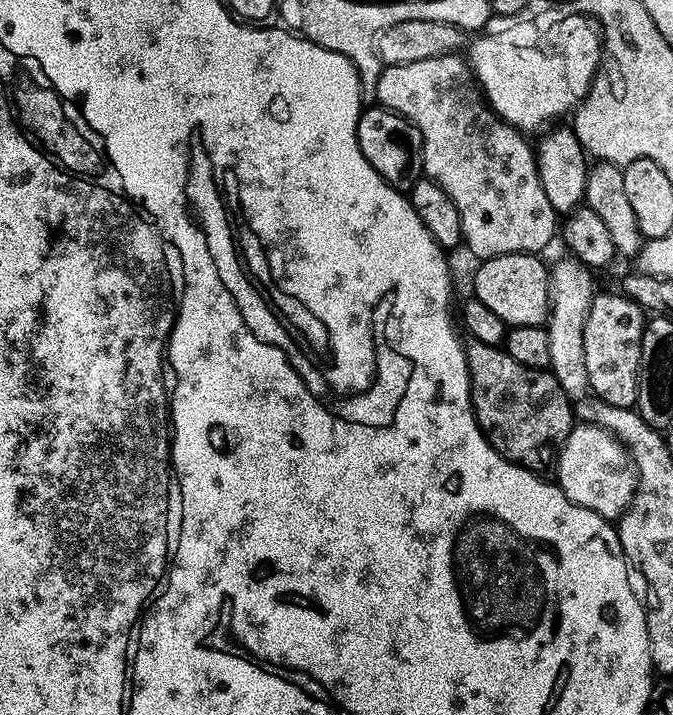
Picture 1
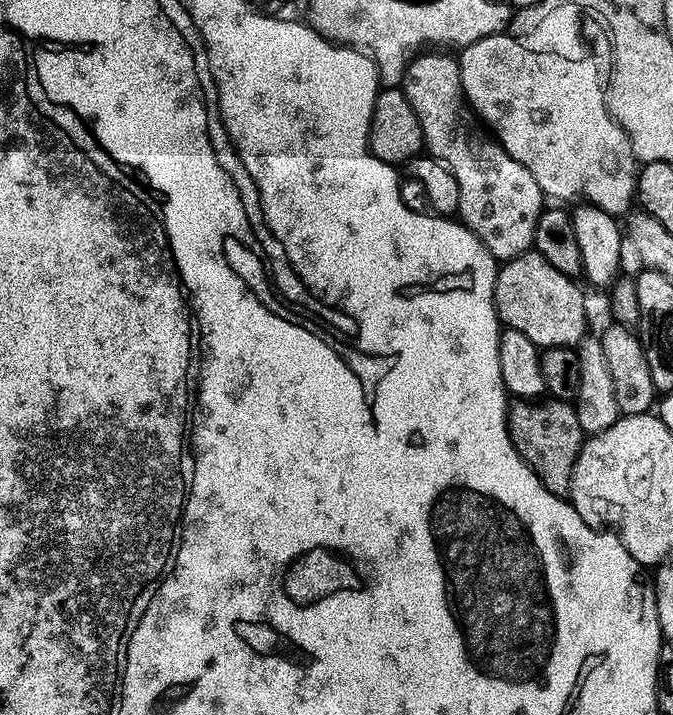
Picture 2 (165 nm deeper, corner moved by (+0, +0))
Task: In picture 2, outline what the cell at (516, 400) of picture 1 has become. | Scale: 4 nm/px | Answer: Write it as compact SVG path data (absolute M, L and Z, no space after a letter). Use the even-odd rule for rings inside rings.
M548 398L545 404L540 402L520 402L514 408L514 416L520 419L524 432L511 433L516 451L536 473L536 479L553 492L563 497L572 486L572 467L576 464L576 455L580 453L582 429L576 421L576 409L571 403L561 399Z

